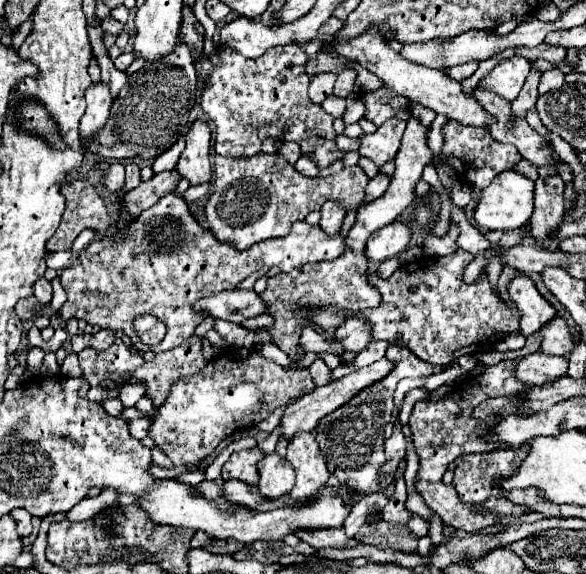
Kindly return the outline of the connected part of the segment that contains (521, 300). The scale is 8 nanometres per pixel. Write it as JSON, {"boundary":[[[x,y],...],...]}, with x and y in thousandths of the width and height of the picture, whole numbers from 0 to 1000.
{"boundary":[[[881,472],[863,507],[870,514],[870,524],[884,531],[887,573],[898,587],[918,577],[922,566],[928,566],[935,556],[949,549],[949,538],[922,514],[911,490],[904,490],[904,483],[898,483],[891,472]]]}

